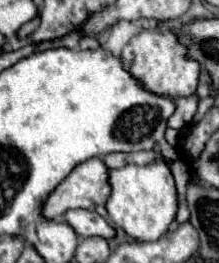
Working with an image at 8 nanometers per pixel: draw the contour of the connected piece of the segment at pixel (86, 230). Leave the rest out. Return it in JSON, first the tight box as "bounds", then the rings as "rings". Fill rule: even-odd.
{"bounds":[65,210,117,240],"rings":[[[73,210],[73,212],[67,212],[65,220],[83,238],[85,236],[101,236],[105,240],[111,240],[117,234],[115,228],[105,218],[101,218],[97,212],[91,212],[91,210]]]}

